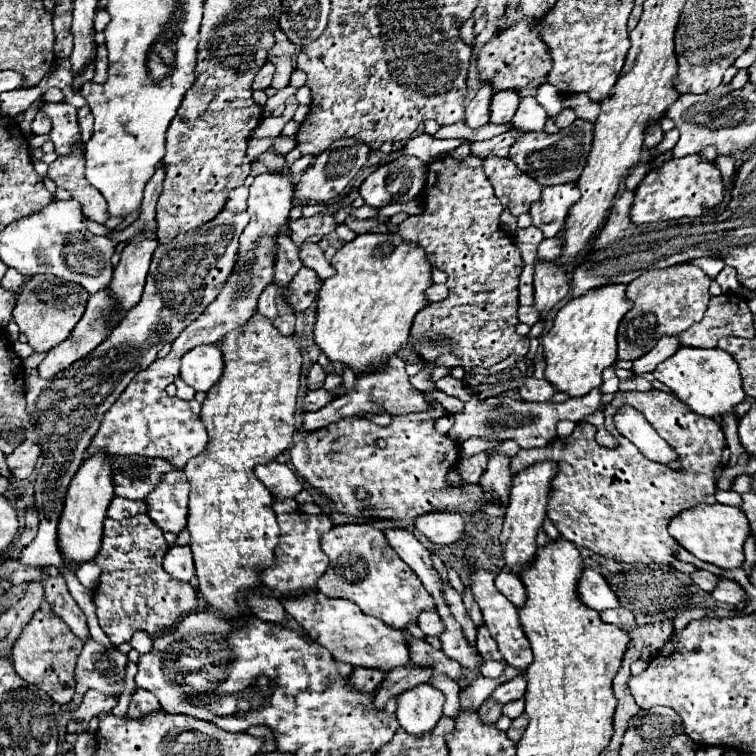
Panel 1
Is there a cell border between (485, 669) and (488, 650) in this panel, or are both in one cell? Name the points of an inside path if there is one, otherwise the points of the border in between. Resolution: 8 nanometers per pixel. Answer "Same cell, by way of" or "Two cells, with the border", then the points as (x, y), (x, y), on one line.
Two cells, with the border (483, 660), (505, 662)

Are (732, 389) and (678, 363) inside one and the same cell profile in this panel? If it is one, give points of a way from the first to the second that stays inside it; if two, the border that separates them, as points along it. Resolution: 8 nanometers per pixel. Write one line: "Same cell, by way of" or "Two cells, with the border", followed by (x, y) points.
Same cell, by way of (705, 382)

